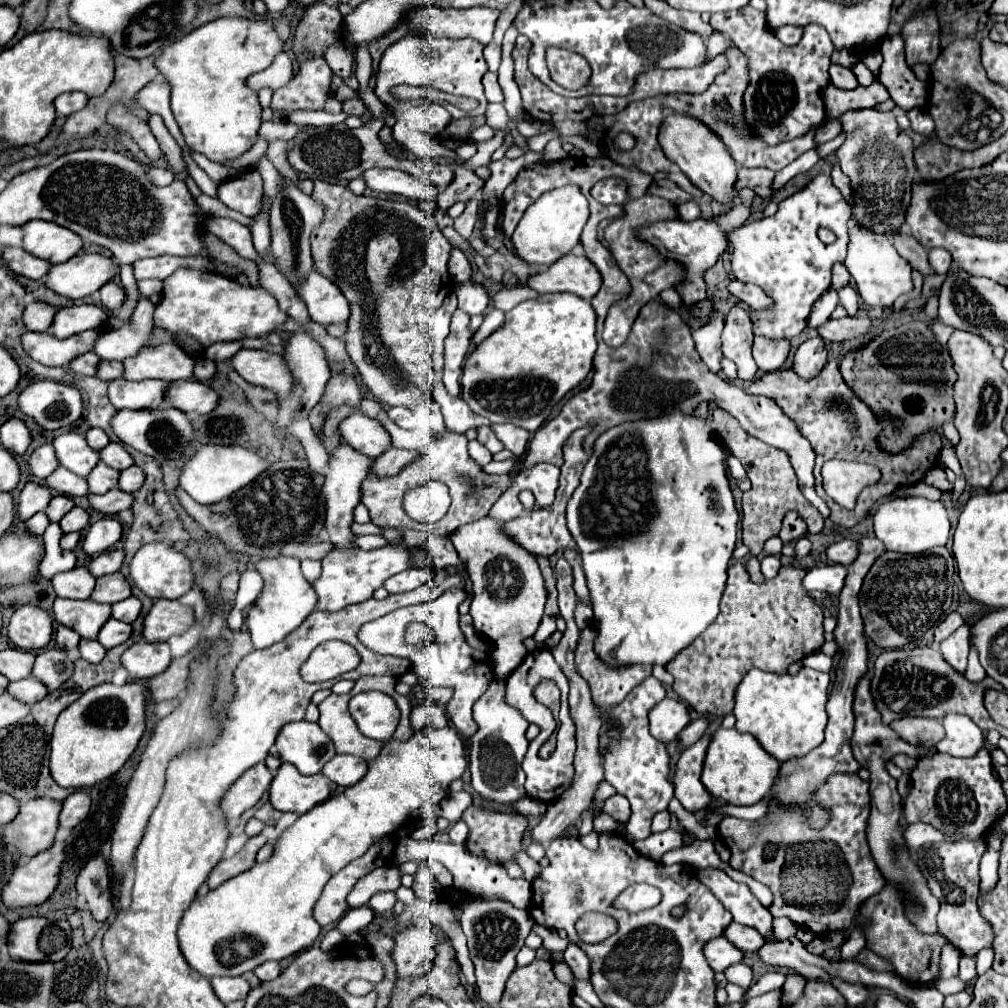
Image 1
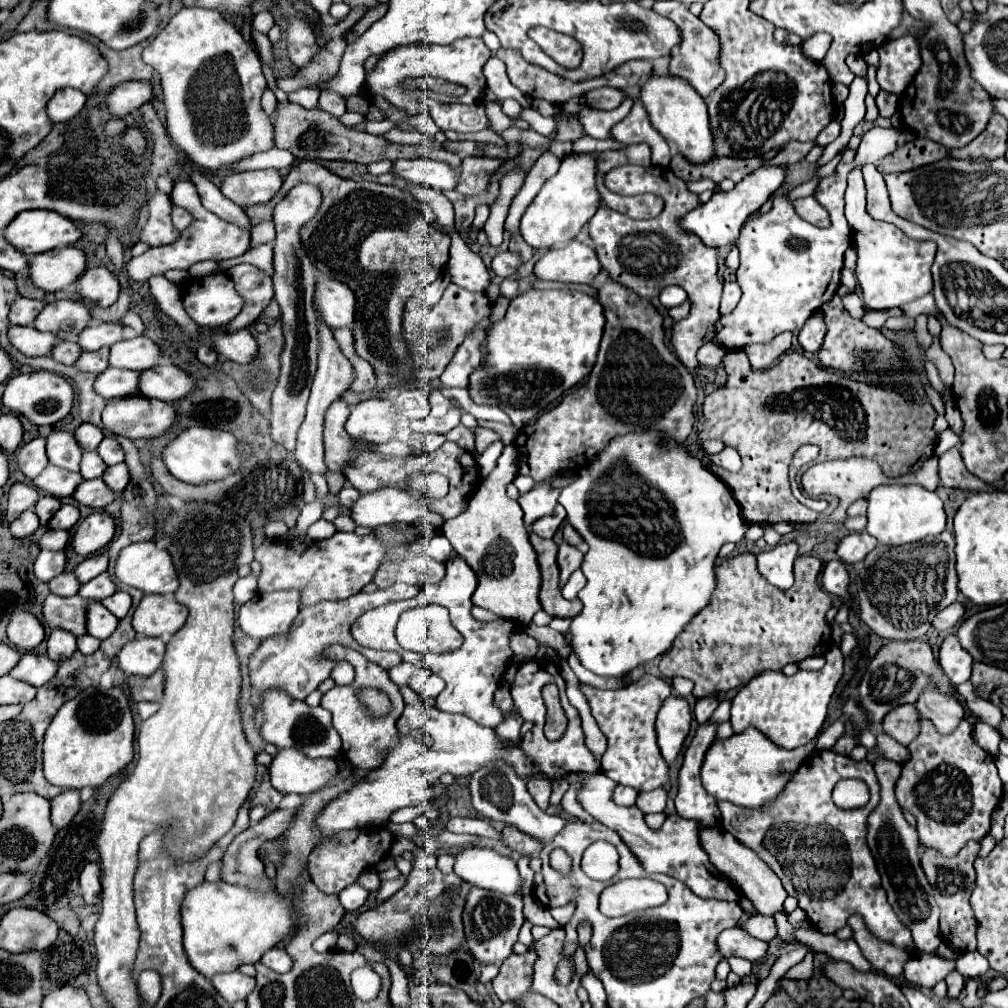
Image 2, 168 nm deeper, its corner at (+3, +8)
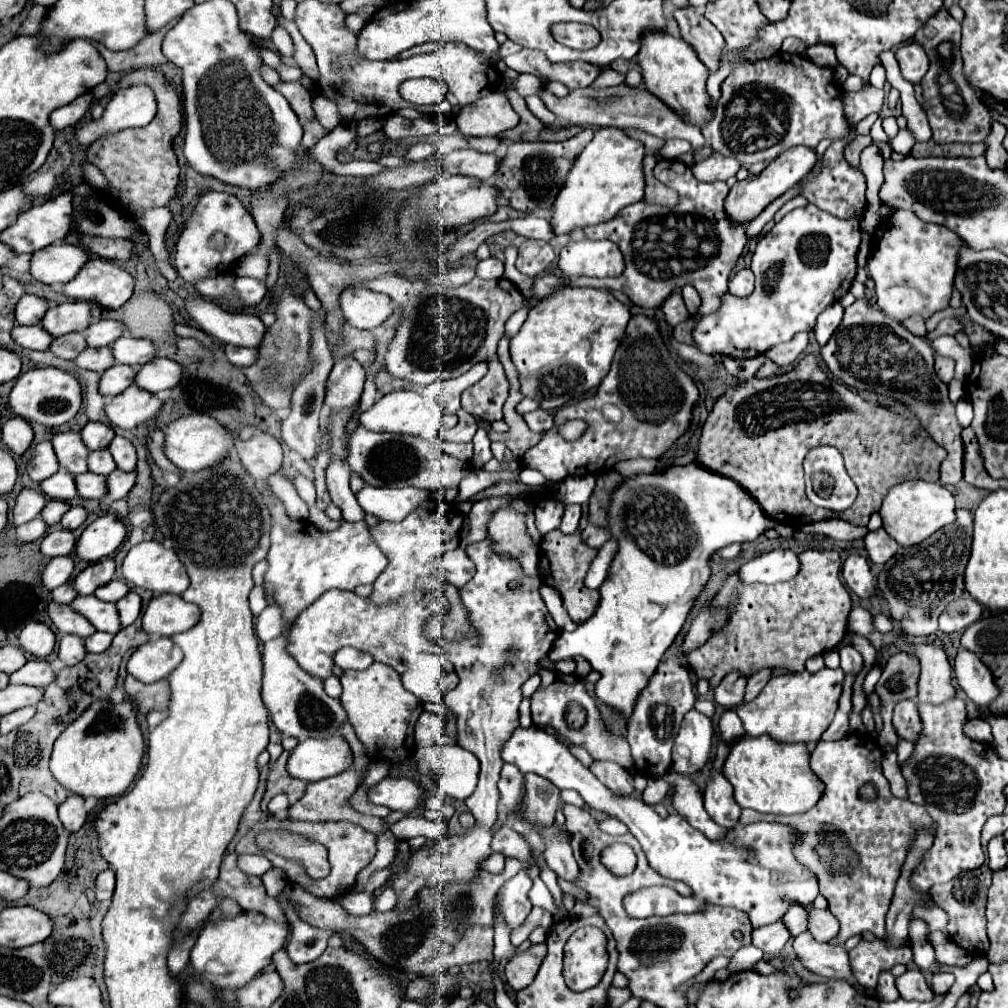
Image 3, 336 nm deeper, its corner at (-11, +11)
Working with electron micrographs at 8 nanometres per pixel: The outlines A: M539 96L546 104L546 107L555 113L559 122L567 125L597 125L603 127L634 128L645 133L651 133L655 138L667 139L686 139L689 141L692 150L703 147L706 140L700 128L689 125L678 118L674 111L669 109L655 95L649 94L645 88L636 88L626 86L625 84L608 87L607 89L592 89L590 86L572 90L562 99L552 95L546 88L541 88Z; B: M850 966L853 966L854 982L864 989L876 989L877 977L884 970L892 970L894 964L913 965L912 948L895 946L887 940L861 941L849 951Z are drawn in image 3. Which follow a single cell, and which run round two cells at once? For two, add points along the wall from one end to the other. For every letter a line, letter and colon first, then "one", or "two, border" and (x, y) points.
A: one
B: one

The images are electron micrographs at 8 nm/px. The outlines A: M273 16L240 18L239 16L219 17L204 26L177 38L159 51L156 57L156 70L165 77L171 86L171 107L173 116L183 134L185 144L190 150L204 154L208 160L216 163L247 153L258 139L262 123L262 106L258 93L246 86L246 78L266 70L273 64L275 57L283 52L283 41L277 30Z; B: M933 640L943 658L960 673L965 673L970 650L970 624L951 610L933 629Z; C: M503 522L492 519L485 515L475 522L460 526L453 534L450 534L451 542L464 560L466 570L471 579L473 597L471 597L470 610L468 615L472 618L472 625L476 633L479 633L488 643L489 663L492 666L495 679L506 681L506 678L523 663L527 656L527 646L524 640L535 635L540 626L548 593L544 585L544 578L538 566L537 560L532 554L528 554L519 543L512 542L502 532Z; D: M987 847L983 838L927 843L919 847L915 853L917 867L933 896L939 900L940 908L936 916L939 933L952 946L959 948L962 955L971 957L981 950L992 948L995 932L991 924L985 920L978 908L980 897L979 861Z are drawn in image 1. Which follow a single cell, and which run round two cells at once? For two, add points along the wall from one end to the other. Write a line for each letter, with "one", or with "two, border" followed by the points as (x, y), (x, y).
A: one
B: two, border (964, 621), (950, 633), (936, 645)
C: one
D: one

